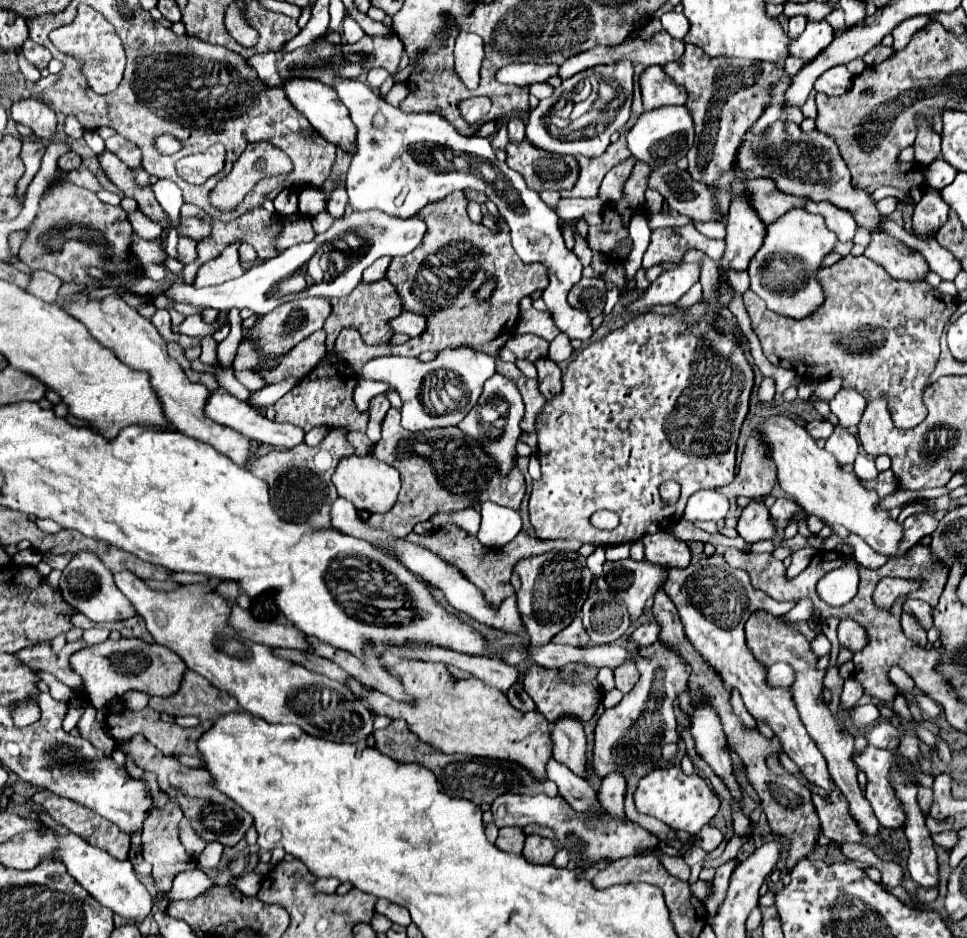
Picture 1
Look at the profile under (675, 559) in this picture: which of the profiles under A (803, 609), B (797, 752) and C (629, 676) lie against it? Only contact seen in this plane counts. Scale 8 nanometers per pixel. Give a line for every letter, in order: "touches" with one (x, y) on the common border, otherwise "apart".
A: apart
B: touches (680, 567)
C: apart

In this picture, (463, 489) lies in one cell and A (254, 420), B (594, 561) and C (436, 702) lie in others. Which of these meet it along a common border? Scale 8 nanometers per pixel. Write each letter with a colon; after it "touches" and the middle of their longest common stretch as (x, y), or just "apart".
A: apart
B: apart
C: apart

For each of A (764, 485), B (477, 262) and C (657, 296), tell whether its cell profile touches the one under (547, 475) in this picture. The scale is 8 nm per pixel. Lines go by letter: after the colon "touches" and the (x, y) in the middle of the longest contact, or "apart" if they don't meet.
A: touches (728, 483)
B: touches (538, 415)
C: touches (643, 313)

